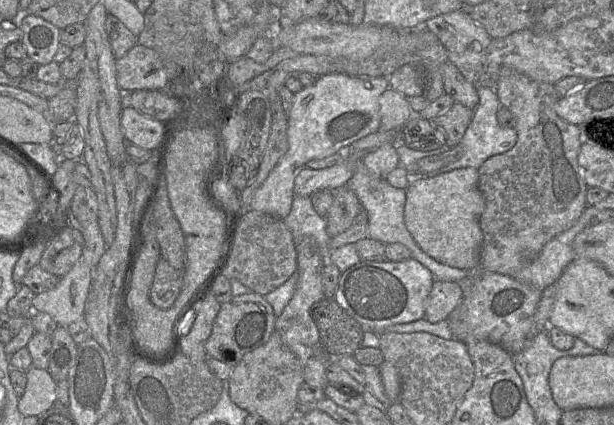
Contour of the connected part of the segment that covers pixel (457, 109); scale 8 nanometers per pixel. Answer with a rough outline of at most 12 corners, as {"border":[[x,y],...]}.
{"border":[[454,103],[432,123],[446,147],[461,142],[473,110]]}

